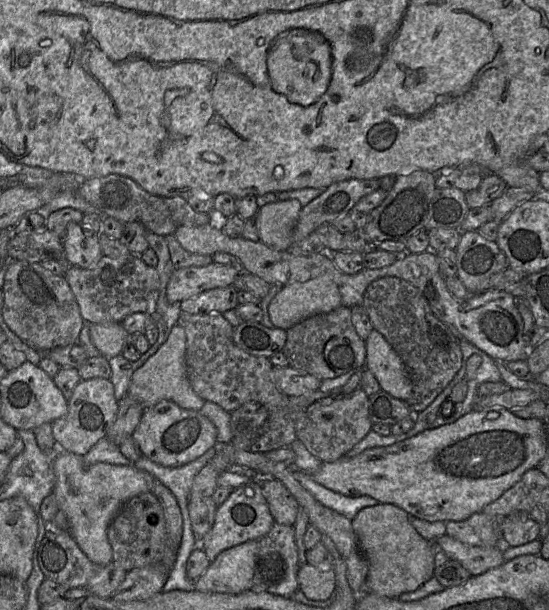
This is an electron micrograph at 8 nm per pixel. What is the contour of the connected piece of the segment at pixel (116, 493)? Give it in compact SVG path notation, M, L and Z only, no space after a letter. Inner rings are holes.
M61 451L54 462L56 497L59 510L65 514L69 533L90 561L106 566L112 563L112 548L108 541L107 529L121 506L129 499L153 487L154 477L137 469L133 464L113 465L104 462L87 463L83 456Z

